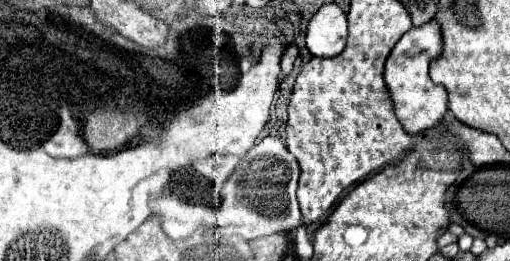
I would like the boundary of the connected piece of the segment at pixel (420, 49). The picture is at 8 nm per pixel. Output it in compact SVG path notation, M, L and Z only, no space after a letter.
M433 19L423 27L409 29L397 41L397 45L387 57L385 87L391 95L395 115L403 123L403 129L409 135L417 135L421 131L435 127L447 113L447 91L445 87L433 83L429 77L429 63L439 53L441 53L441 29L439 29L439 23Z

